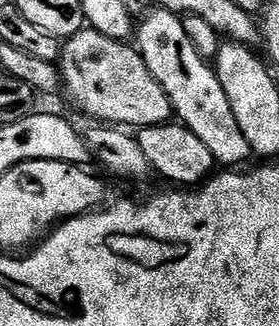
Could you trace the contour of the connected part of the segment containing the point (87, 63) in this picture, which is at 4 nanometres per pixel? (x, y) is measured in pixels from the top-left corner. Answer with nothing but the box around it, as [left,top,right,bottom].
[59,29,175,129]

